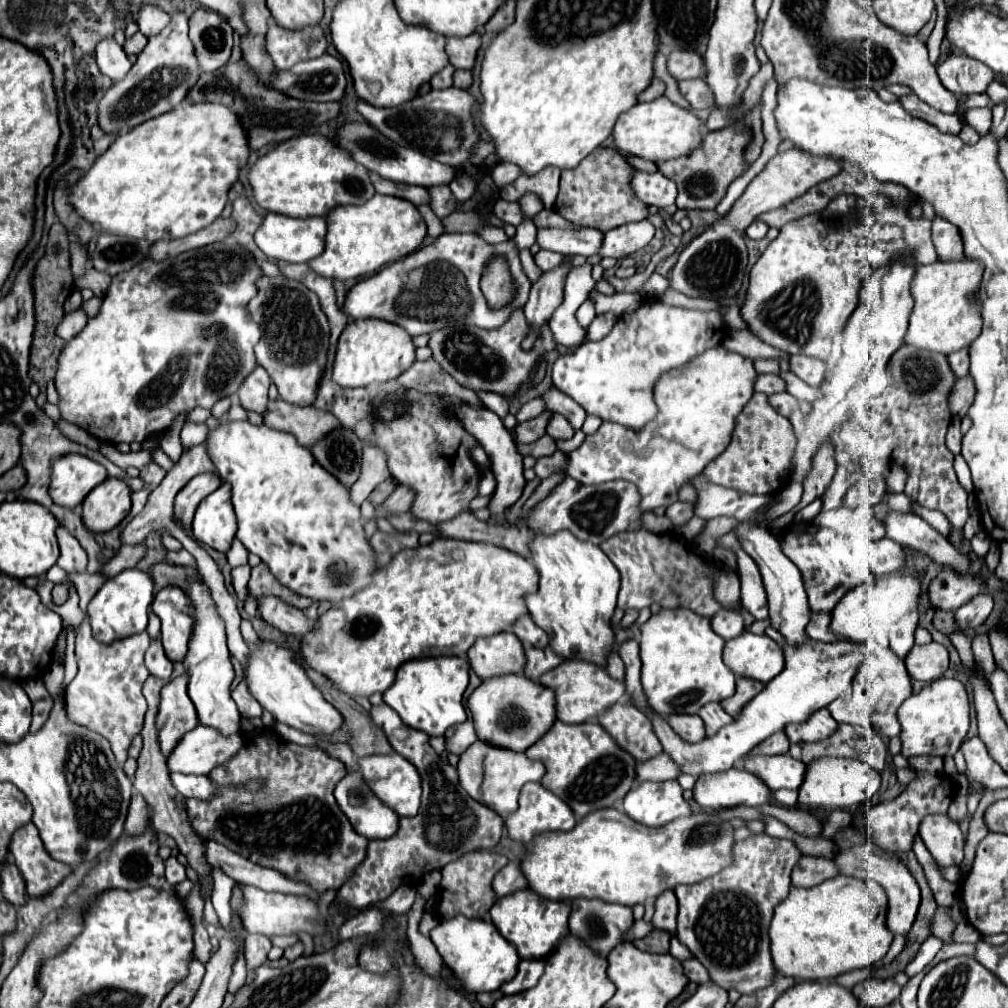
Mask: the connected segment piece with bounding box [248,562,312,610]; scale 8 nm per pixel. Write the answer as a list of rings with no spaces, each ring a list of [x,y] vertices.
[[[262,562],[258,564],[256,568],[252,568],[252,578],[250,578],[250,594],[254,598],[262,598],[262,596],[276,596],[280,598],[282,602],[290,604],[290,606],[296,606],[300,610],[304,610],[306,606],[312,604],[310,598],[302,598],[302,596],[296,596],[294,592],[290,592],[286,586],[282,586],[268,570],[268,566]]]

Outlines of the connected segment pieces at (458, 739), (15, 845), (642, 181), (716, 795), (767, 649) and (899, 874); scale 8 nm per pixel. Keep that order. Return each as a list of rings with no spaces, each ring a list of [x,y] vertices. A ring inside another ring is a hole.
[[[466,720],[466,722],[458,724],[458,726],[452,726],[444,734],[444,738],[446,738],[446,750],[452,752],[452,754],[462,754],[468,746],[472,746],[478,740],[472,720]]]
[[[26,824],[12,836],[10,854],[24,876],[30,898],[42,898],[42,894],[50,894],[50,890],[54,890],[54,886],[58,886],[58,882],[72,872],[72,866],[48,856],[34,824]]]
[[[636,172],[632,178],[632,188],[636,192],[636,196],[650,204],[650,206],[672,206],[676,200],[676,182],[662,176],[662,172],[656,174],[646,174],[646,172]]]
[[[730,768],[722,774],[702,774],[694,784],[694,800],[702,808],[760,806],[770,800],[768,786],[742,768]]]
[[[744,632],[724,646],[724,662],[736,676],[746,676],[758,682],[770,682],[784,666],[782,648],[766,634],[756,636]]]
[[[870,840],[864,842],[864,844],[858,844],[858,846],[840,850],[836,854],[834,862],[836,862],[840,874],[856,876],[856,878],[870,880],[870,882],[878,882],[884,888],[886,896],[888,896],[888,916],[886,916],[888,930],[892,934],[902,934],[902,936],[906,936],[910,932],[910,928],[914,924],[914,918],[916,918],[916,912],[918,912],[918,904],[920,904],[920,888],[918,888],[914,876],[910,874],[910,870],[902,862],[876,854],[874,844]]]

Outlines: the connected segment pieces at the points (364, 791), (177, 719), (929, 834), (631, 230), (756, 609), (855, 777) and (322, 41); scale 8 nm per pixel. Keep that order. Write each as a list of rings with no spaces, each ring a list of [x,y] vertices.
[[[360,772],[344,776],[338,782],[334,796],[340,810],[360,836],[368,840],[380,840],[396,834],[398,814],[374,796]]]
[[[186,672],[162,688],[156,726],[158,726],[158,740],[164,756],[170,754],[170,750],[178,744],[178,740],[186,732],[198,726],[194,704],[186,694]]]
[[[928,814],[918,834],[940,866],[958,866],[964,858],[964,836],[948,814]]]
[[[648,220],[622,224],[610,232],[604,234],[604,246],[600,250],[600,256],[612,256],[612,258],[626,258],[628,254],[644,248],[654,236],[654,226]]]
[[[728,532],[722,540],[720,546],[732,546],[738,556],[738,576],[742,584],[742,596],[740,602],[742,606],[756,618],[756,620],[766,620],[768,618],[768,602],[766,602],[766,590],[762,586],[762,576],[758,574],[758,566],[754,566],[754,560],[738,546],[736,534]]]
[[[818,758],[818,762],[810,762],[806,766],[806,778],[798,788],[798,802],[802,806],[824,810],[848,808],[852,804],[866,802],[870,796],[878,792],[878,788],[880,774],[864,762],[858,762],[858,758]]]
[[[276,22],[268,24],[268,52],[278,70],[290,70],[290,66],[318,58],[326,52],[326,36],[322,26],[308,26],[302,30],[286,30],[276,26]]]

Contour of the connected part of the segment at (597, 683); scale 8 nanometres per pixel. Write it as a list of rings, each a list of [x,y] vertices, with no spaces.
[[[566,660],[550,672],[542,674],[540,684],[550,688],[556,696],[556,718],[566,724],[582,724],[586,720],[598,718],[602,710],[608,710],[614,702],[624,696],[624,684],[610,678],[606,670],[598,668],[586,660]]]

